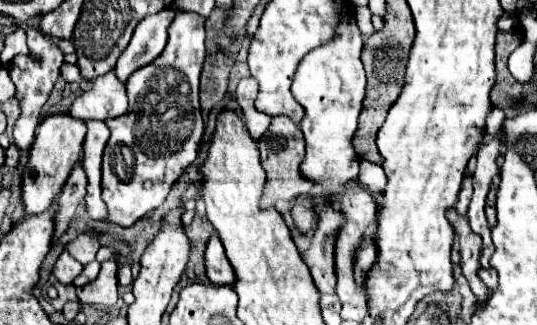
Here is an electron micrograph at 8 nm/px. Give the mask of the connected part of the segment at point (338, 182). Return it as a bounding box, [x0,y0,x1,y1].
[291,21,365,199]

